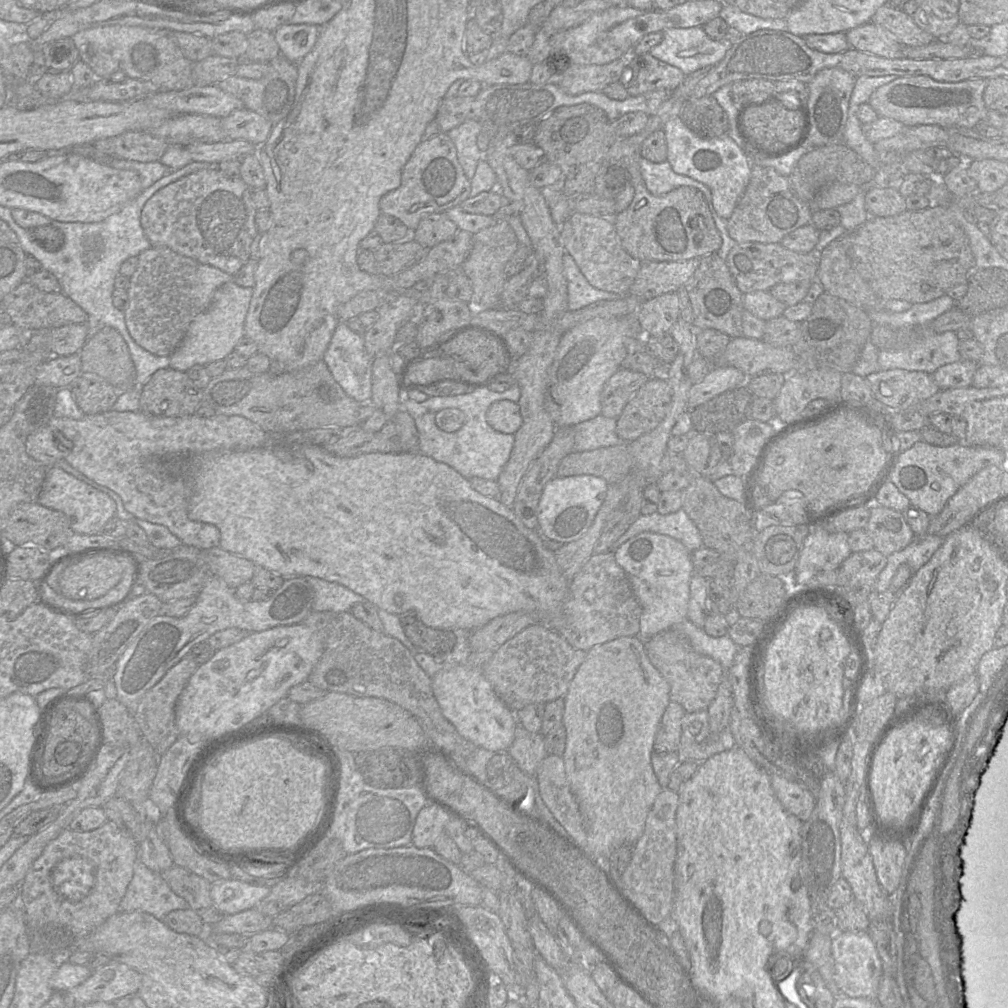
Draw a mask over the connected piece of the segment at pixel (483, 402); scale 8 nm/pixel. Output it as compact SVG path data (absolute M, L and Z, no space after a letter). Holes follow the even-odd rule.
M513 383L504 392L494 392L488 387L480 387L461 395L432 396L423 402L416 402L403 396L401 407L415 420L419 433L419 453L449 465L466 479L478 477L497 481L509 460L514 436L494 430L486 421L486 412L496 401L510 400L517 403L520 396L519 385ZM446 408L457 408L465 414L465 424L456 432L445 432L435 422L436 414Z

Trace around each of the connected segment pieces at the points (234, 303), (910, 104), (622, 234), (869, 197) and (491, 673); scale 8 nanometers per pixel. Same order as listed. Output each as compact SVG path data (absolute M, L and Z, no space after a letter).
M233 280L224 283L214 293L209 307L199 313L189 324L186 333L169 356L170 367L186 372L196 364L207 365L223 360L245 336L245 319L253 296L253 288L237 285Z
M925 75L901 76L876 89L868 104L879 117L891 118L907 127L935 125L973 130L987 110L983 100L985 84L982 78L939 82Z
M617 139L617 141L621 141L622 159L620 160L623 160L624 163L626 164L627 169L629 170L631 174L631 184L633 185L634 190L635 190L634 198L630 206L627 209L625 209L624 211L616 213L612 218L612 222L614 223L618 238L621 242L621 245L626 250L626 252L630 254L633 258L638 259L641 262L643 261L657 261L657 262L685 261L685 260L690 260L694 258L700 259L706 255L716 253L719 250L719 248L721 247L722 238L721 238L719 231L716 228L715 222L708 208L704 195L699 190L693 187L687 187L687 186L678 187L663 196L652 195L646 188L645 182L641 174L641 168L640 168L640 162L639 162L641 158L641 154L639 151L639 146L628 144L627 139Z
M871 187L865 195L865 207L870 217L887 217L906 210L905 197L897 188Z
M537 623L506 641L494 654L485 677L500 699L513 711L532 703L565 698L569 684L587 652L572 647L549 627Z

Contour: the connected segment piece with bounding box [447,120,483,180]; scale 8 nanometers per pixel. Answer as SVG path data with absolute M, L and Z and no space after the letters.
M467 120L447 133L456 147L458 161L469 180L474 177L477 165L483 159L483 152L477 146L481 131L479 122Z

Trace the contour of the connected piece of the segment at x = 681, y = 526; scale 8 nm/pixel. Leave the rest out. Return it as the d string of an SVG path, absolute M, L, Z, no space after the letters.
M683 508L667 515L655 512L650 515L640 515L627 531L618 538L610 551L614 552L631 537L642 532L652 532L670 536L680 541L689 552L694 552L704 546L701 533Z

